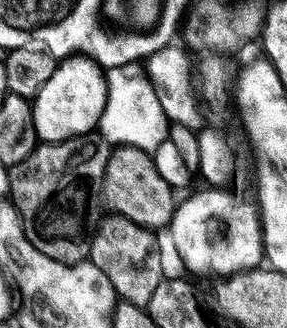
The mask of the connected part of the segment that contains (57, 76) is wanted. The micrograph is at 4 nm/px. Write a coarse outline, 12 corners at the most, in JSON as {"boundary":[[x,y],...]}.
{"boundary":[[60,59],[31,102],[38,139],[65,142],[100,127],[105,70]]}

